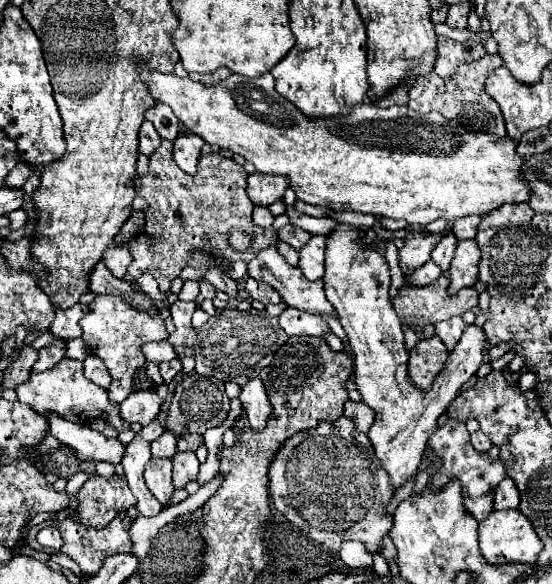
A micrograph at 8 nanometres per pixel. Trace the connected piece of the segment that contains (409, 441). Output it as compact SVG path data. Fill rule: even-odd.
M339 224L327 236L325 250L325 294L337 310L339 322L349 336L349 344L355 352L355 384L363 402L375 410L375 424L369 430L369 440L377 458L389 472L395 488L415 476L423 450L431 432L437 426L437 418L455 400L461 386L483 364L483 340L485 332L471 324L455 350L447 356L447 362L429 390L421 390L407 376L407 360L403 360L403 330L401 320L389 302L391 274L387 260L373 248L359 244L359 228Z

